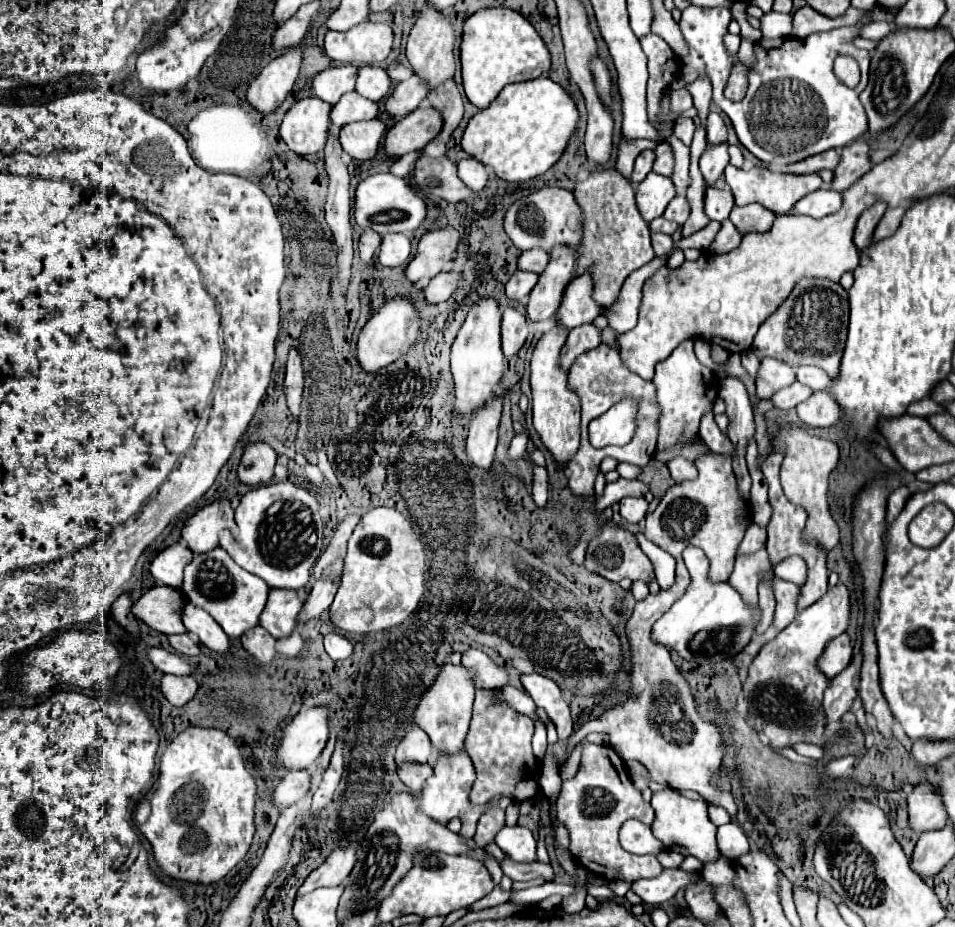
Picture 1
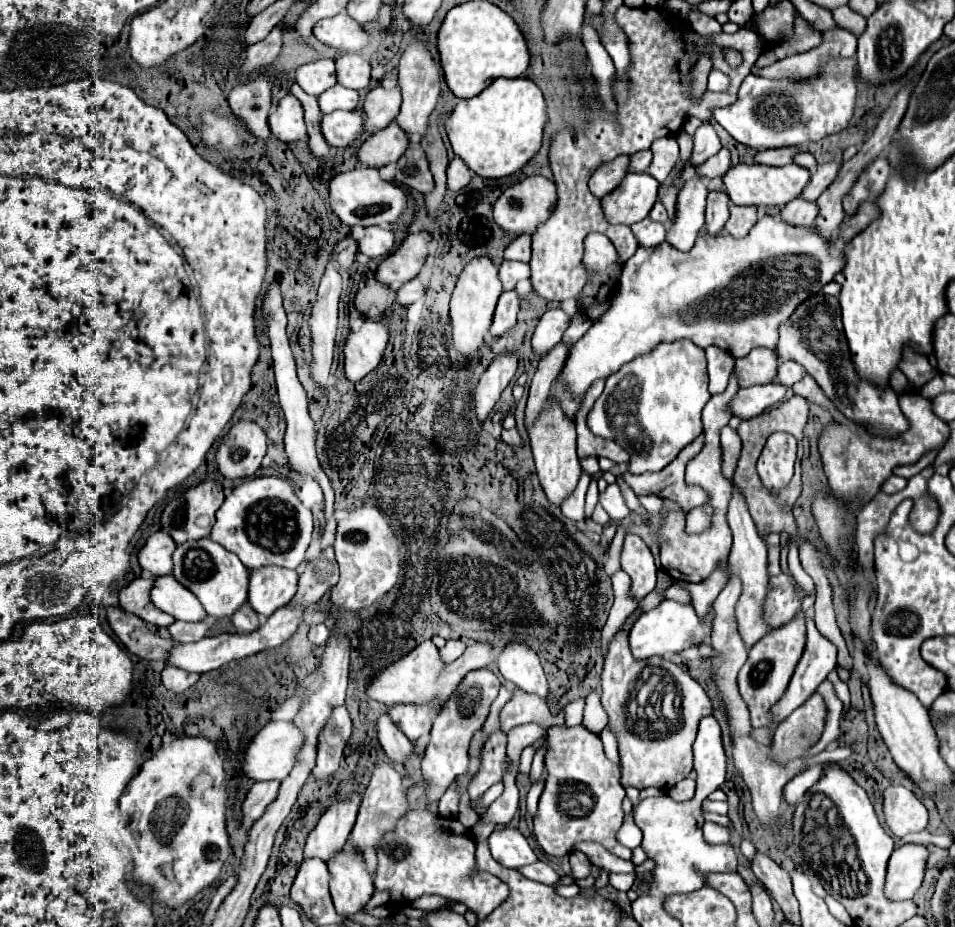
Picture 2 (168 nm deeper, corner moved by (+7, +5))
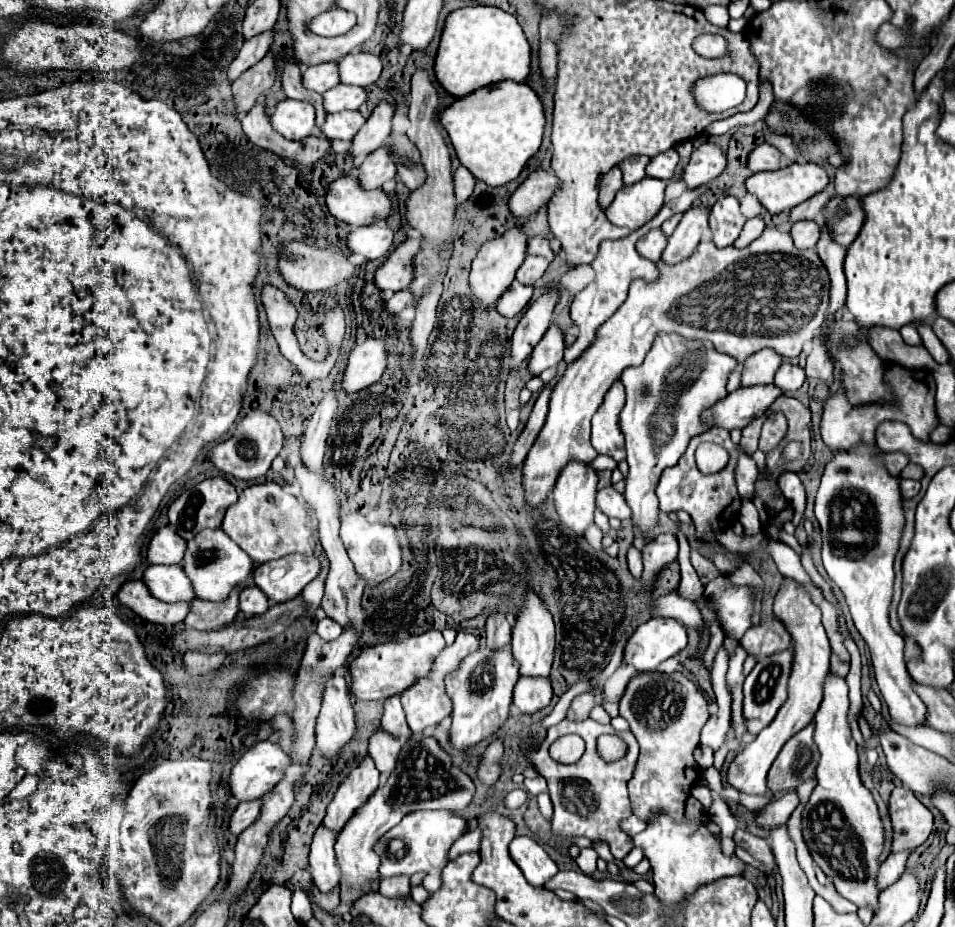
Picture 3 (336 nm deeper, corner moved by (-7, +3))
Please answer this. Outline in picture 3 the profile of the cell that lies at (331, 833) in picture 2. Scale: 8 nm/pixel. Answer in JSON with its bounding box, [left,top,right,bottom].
[322,758,380,832]

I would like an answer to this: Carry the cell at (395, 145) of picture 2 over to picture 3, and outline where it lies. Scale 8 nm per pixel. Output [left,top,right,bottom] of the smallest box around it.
[360,146,396,188]

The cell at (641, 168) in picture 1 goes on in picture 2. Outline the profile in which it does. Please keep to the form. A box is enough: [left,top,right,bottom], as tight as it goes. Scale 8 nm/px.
[590,156,628,198]

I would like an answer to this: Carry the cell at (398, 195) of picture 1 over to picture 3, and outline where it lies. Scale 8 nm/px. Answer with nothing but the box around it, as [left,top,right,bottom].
[326,176,392,226]

